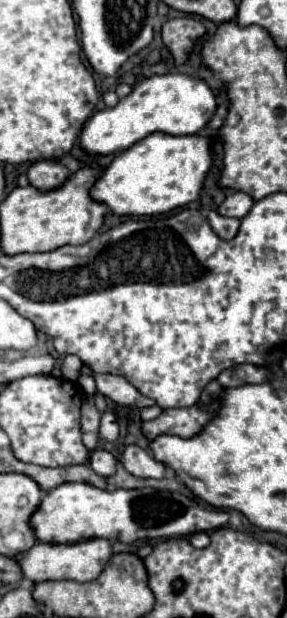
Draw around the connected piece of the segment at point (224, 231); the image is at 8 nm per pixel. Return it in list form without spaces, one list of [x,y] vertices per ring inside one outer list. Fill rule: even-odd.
[[[210,210],[208,222],[210,222],[212,230],[214,230],[220,238],[224,238],[224,240],[234,238],[236,232],[238,232],[238,226],[240,226],[240,220],[238,220],[238,218],[226,218],[226,216],[218,214],[216,210]]]

